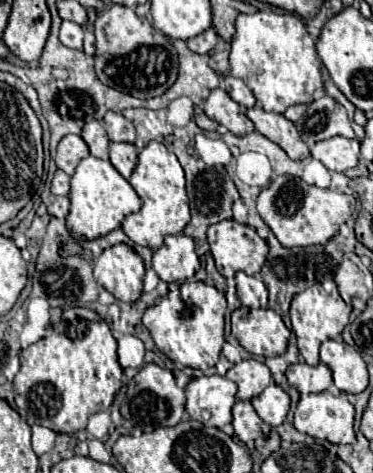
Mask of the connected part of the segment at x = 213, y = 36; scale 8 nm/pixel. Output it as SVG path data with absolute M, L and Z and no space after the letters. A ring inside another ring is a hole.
M209 27L205 33L189 39L187 45L189 45L189 49L193 49L195 53L211 53L211 51L215 49L217 41L219 41L219 35L215 33L213 27Z

